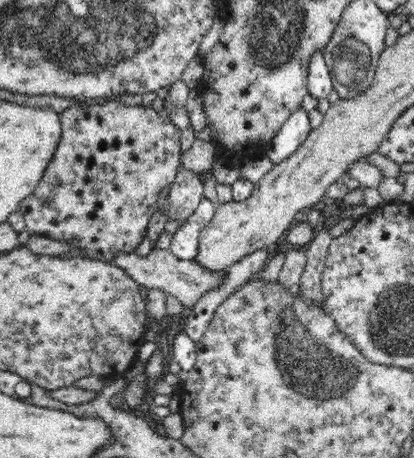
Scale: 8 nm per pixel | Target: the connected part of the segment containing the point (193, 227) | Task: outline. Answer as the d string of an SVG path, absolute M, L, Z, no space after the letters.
M203 198L196 208L196 211L175 231L171 237L171 247L169 251L178 259L184 261L194 260L199 247L199 237L201 231L208 225L214 217L218 203L210 202Z

